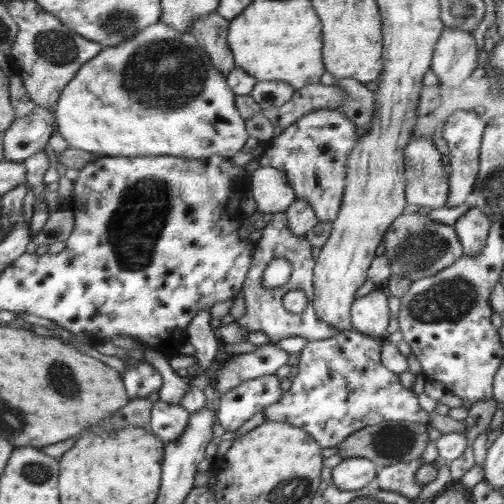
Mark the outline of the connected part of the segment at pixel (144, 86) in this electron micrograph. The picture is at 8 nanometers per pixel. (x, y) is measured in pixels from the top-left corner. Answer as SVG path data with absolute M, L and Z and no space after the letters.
M159 20L121 45L103 48L92 61L82 65L57 101L55 133L66 140L69 148L116 157L232 157L248 140L246 124L237 110L236 100L228 79L213 66L213 59L197 38Z

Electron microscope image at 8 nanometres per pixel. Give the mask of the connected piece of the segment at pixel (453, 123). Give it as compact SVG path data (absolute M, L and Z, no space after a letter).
M456 111L446 118L442 136L450 149L450 176L449 176L449 200L446 207L462 206L466 204L473 186L477 182L477 174L480 172L480 142L486 122L472 111Z

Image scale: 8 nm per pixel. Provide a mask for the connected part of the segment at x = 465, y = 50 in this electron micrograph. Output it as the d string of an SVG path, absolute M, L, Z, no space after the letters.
M456 23L453 28L446 28L437 42L436 52L433 58L432 72L436 74L440 85L445 87L456 88L460 86L466 78L472 76L472 72L478 68L478 48L473 32L463 31L459 24Z

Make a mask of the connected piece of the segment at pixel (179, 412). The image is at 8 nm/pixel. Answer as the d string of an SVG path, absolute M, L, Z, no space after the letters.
M158 400L153 404L148 429L165 442L174 442L185 433L192 412L173 403Z

